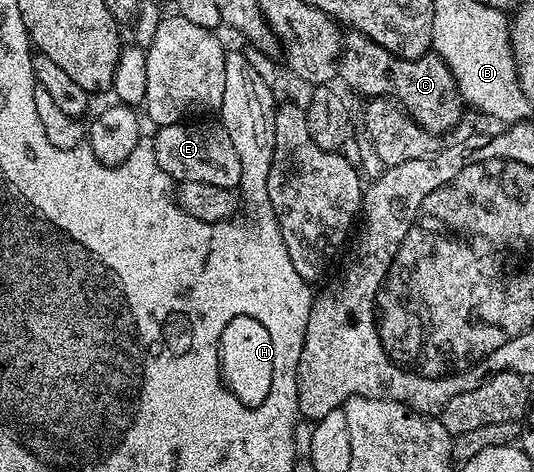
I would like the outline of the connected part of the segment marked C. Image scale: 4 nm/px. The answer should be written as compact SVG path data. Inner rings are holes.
M349 31L343 37L338 76L341 81L344 79L346 87L361 92L364 98L387 98L399 104L420 128L433 134L450 131L466 111L454 74L440 56L429 54L407 60L390 54L390 50L378 46L378 42L360 32Z

